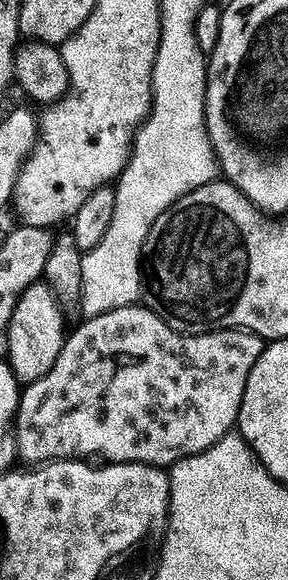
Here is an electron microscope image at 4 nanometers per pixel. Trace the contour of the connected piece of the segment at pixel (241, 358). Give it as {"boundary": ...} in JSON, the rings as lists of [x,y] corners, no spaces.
{"boundary":[[[131,306],[129,308],[117,308],[116,310],[108,310],[99,316],[91,316],[81,321],[83,324],[78,329],[71,331],[66,339],[62,342],[62,349],[56,358],[56,362],[48,370],[48,374],[44,374],[39,380],[33,380],[32,383],[25,385],[21,389],[20,399],[18,402],[18,410],[16,415],[16,435],[18,438],[18,454],[24,461],[34,460],[30,462],[49,462],[52,460],[72,460],[75,458],[94,458],[90,456],[98,455],[103,456],[101,459],[106,462],[113,462],[115,464],[152,464],[155,466],[169,466],[175,464],[177,460],[183,460],[186,456],[191,456],[197,452],[208,450],[208,446],[215,444],[220,437],[226,435],[237,425],[238,411],[240,410],[240,402],[244,398],[244,386],[248,382],[248,374],[252,374],[252,366],[256,366],[256,358],[260,358],[264,347],[263,337],[258,336],[255,332],[249,330],[239,330],[236,328],[227,328],[220,332],[201,332],[199,336],[187,336],[184,332],[177,332],[172,330],[172,326],[165,324],[151,308],[145,306]]]}

